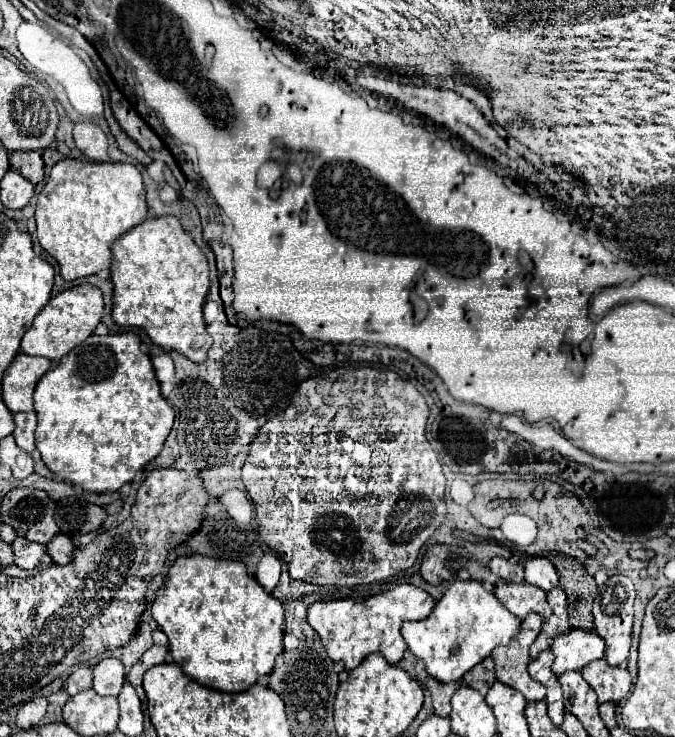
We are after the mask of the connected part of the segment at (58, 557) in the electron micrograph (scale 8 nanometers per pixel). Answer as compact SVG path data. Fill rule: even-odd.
M57 534L57 538L53 538L53 542L49 542L47 546L47 554L55 564L69 564L75 556L75 544L69 536Z

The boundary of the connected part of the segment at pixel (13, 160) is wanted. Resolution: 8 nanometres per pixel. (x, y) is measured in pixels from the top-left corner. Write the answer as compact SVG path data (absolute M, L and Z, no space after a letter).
M19 150L19 152L11 152L9 156L9 164L13 170L21 172L29 182L37 184L43 180L43 160L41 160L41 152L39 150Z

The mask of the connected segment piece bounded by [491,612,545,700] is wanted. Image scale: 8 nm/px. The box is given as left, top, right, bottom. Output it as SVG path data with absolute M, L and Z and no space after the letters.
M531 612L521 622L521 630L507 646L499 646L493 650L495 660L495 672L497 680L503 684L509 684L511 688L519 690L527 700L543 700L545 698L545 686L533 680L527 672L529 664L529 646L535 642L539 630L541 630L541 616Z

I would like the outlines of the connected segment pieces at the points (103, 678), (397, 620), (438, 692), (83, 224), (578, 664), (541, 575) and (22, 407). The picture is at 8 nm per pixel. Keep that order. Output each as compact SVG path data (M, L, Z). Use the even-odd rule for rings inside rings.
M105 658L93 668L93 674L93 690L99 696L119 696L127 678L127 668L117 658Z
M401 584L369 598L315 602L307 610L307 622L319 634L329 658L333 662L343 662L345 670L353 670L361 664L365 656L373 652L383 654L389 664L397 664L407 650L407 644L399 634L401 622L423 620L433 610L433 606L435 600L425 590L411 584Z
M421 660L417 662L417 674L425 674L421 682L425 684L425 688L429 688L429 692L431 692L431 696L433 696L433 710L435 710L435 714L439 714L439 716L449 716L449 714L451 714L451 704L449 704L449 700L451 700L451 696L455 694L455 690L459 690L461 682L447 682L447 684L443 684L443 682L435 680L433 676L429 676L429 674L425 672L425 666L423 666Z
M59 160L47 184L37 196L37 238L39 244L59 262L65 280L85 278L109 268L111 242L147 218L145 188L141 172L133 164Z
M571 630L555 636L551 650L555 652L553 672L559 676L569 670L581 670L589 662L601 658L605 654L605 642L593 632Z
M529 558L525 562L525 582L541 588L543 592L549 592L557 586L559 578L553 564L547 558Z
M17 354L13 358L3 376L3 402L13 414L33 410L35 384L47 370L51 370L51 366L53 362L47 358L25 354Z

